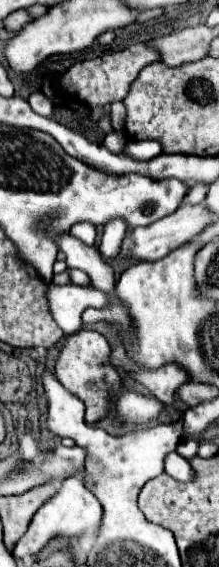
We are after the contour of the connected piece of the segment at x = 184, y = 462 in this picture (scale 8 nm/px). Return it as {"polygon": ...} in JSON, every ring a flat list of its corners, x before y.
{"polygon":[[170,453,166,457,166,473,174,477,176,481,192,481,194,479,194,469,188,459,184,459,178,453]]}

